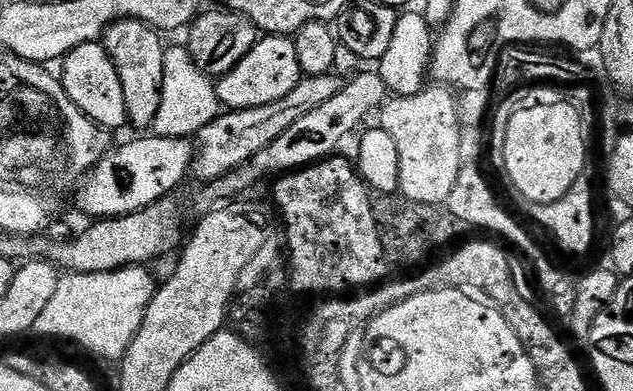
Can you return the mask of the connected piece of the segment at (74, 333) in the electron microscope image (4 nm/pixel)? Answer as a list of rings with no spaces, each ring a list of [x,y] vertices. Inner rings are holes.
[[[140,265],[91,274],[67,273],[60,278],[55,296],[49,300],[33,329],[46,338],[79,342],[84,349],[102,358],[121,360],[136,332],[140,332],[148,304],[154,298],[156,281],[146,270],[149,269],[145,265]]]

